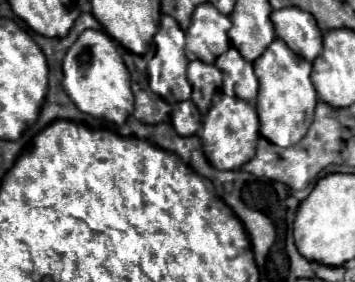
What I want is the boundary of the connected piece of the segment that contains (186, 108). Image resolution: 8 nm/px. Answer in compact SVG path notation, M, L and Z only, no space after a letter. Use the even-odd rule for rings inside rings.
M191 100L173 106L171 124L179 136L193 136L201 126L201 114Z

